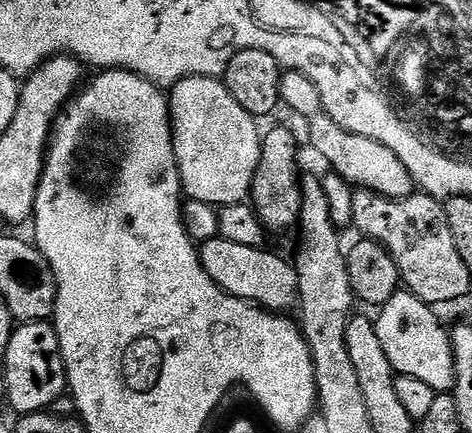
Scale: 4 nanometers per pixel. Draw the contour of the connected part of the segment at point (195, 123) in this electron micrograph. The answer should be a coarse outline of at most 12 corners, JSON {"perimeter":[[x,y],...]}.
{"perimeter":[[218,77],[170,86],[183,192],[251,195],[261,129]]}

